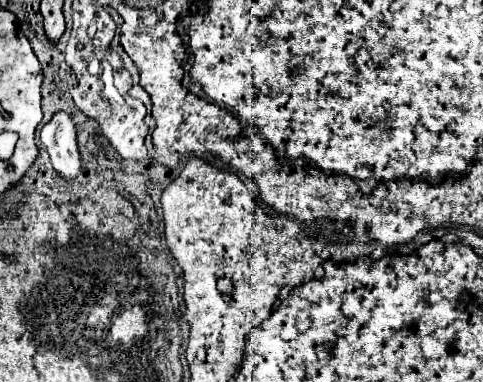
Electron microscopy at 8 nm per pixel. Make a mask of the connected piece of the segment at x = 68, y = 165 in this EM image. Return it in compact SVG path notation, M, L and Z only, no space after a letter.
M66 112L54 114L54 118L44 124L40 132L40 142L42 146L46 146L50 162L62 178L72 180L74 176L78 176L78 172L82 170L82 160L78 152L74 122Z

